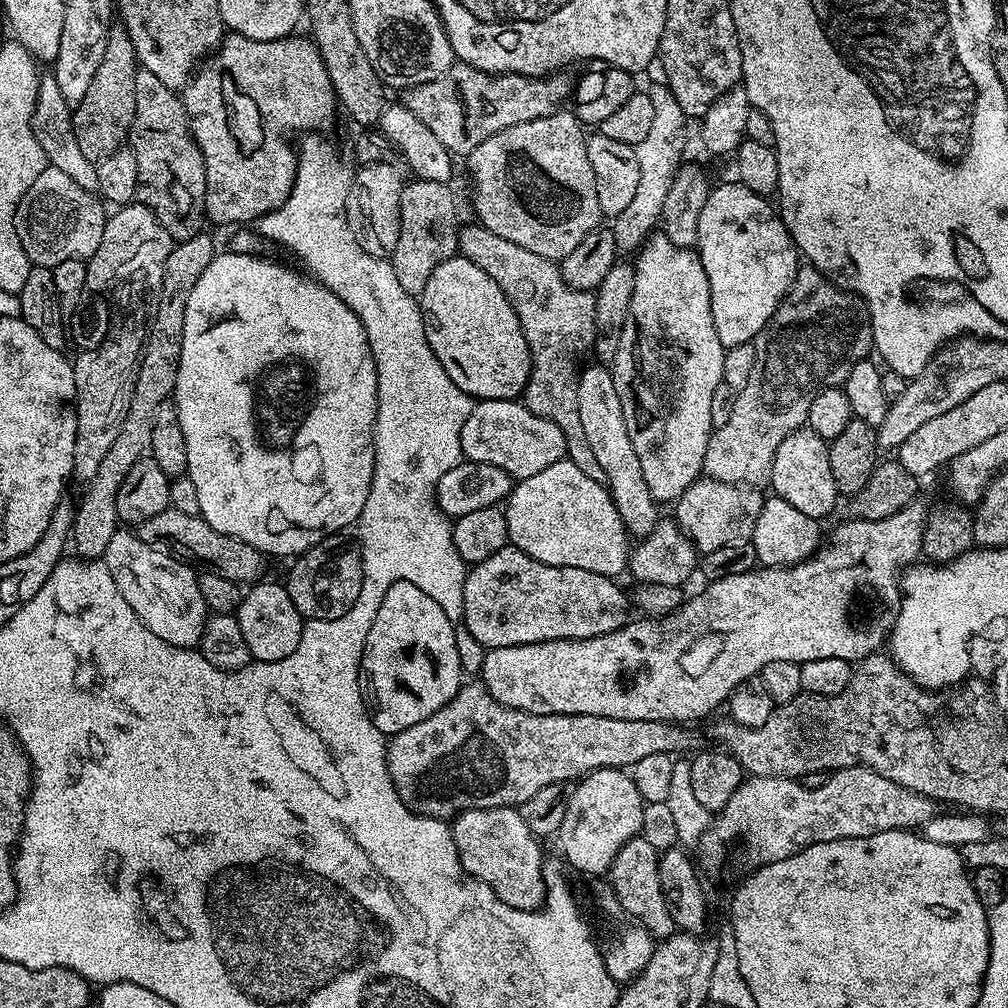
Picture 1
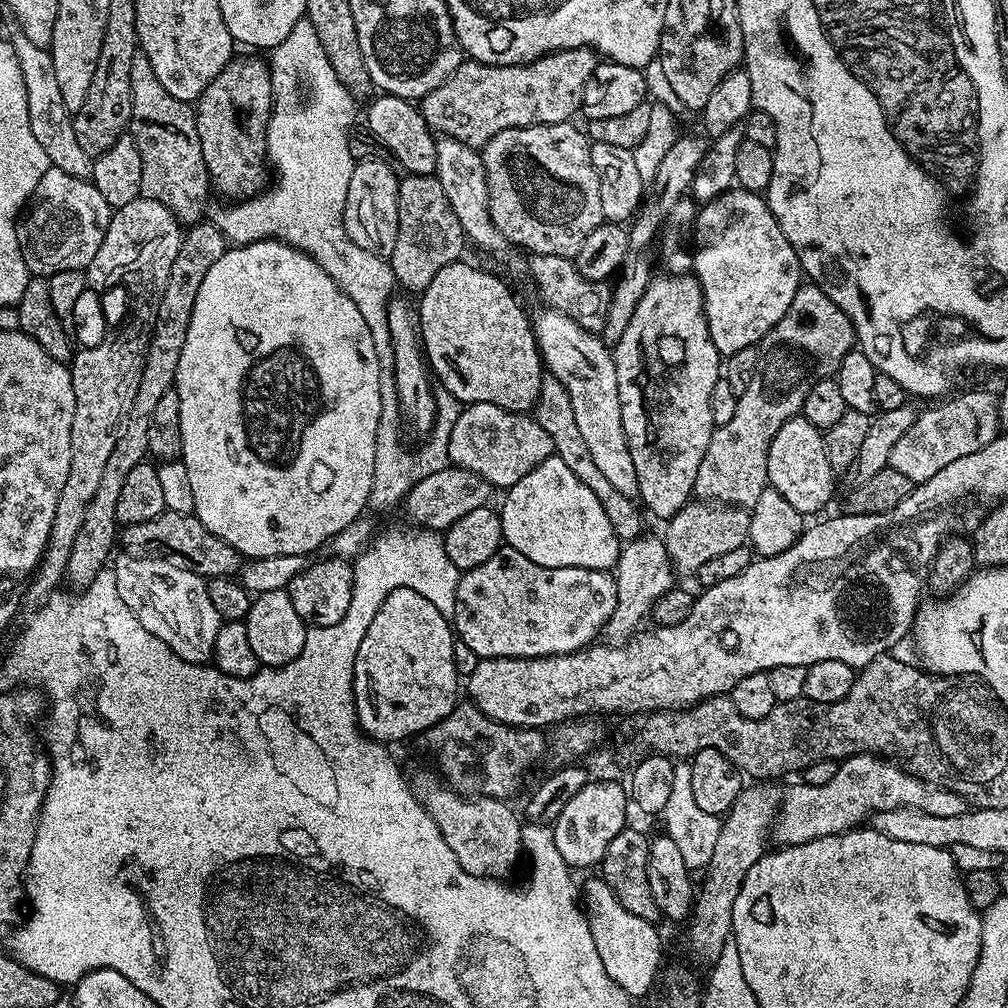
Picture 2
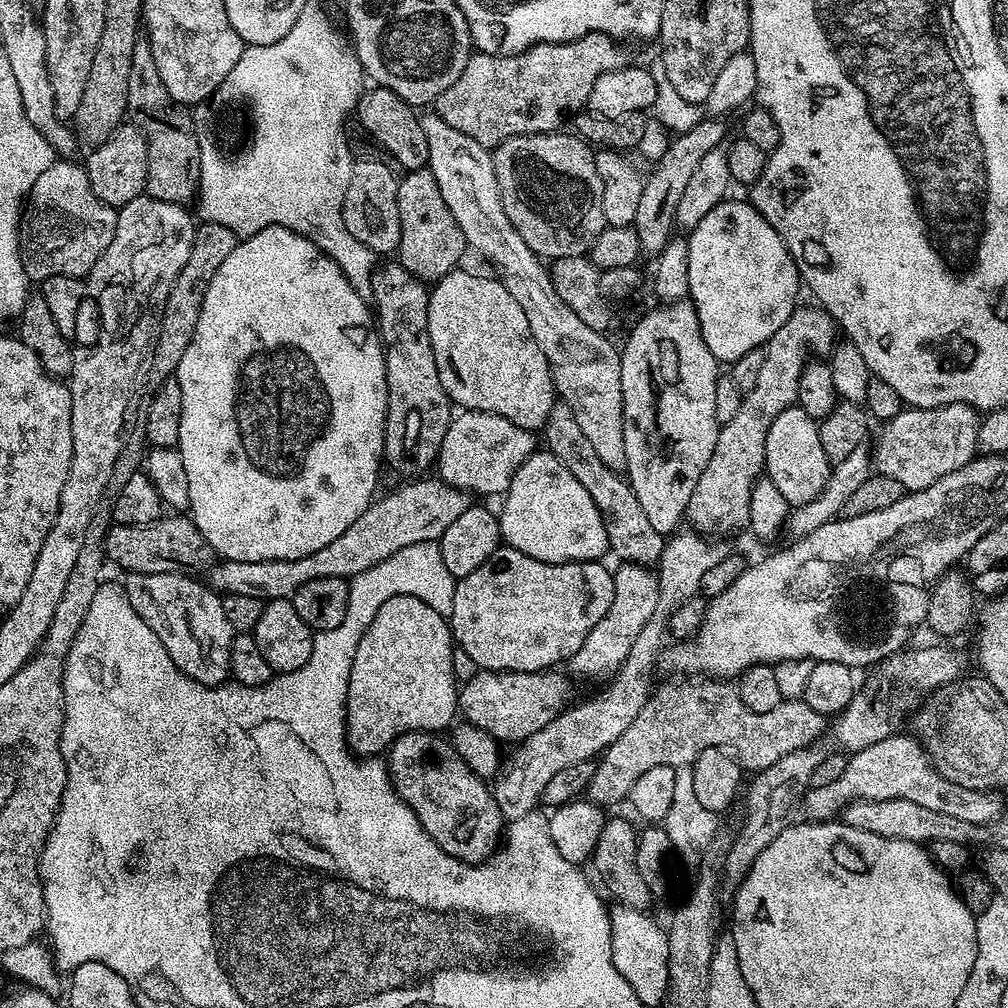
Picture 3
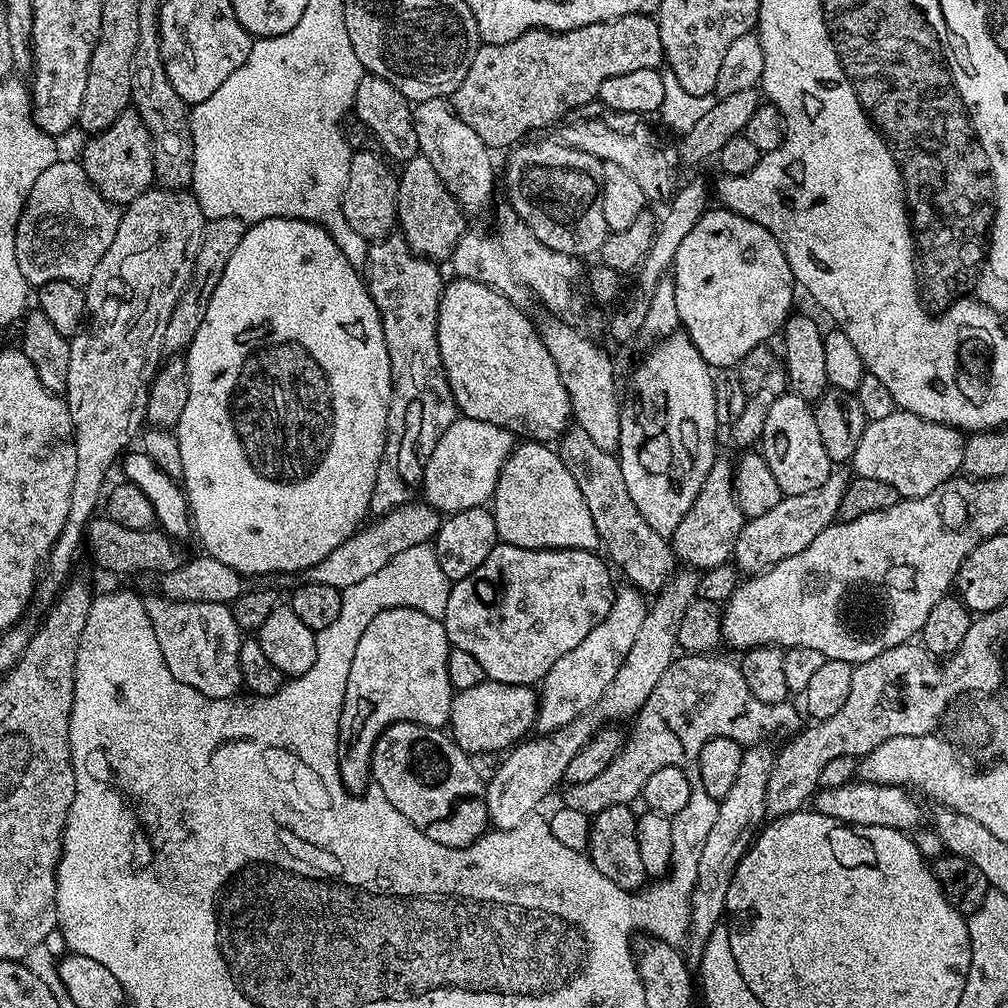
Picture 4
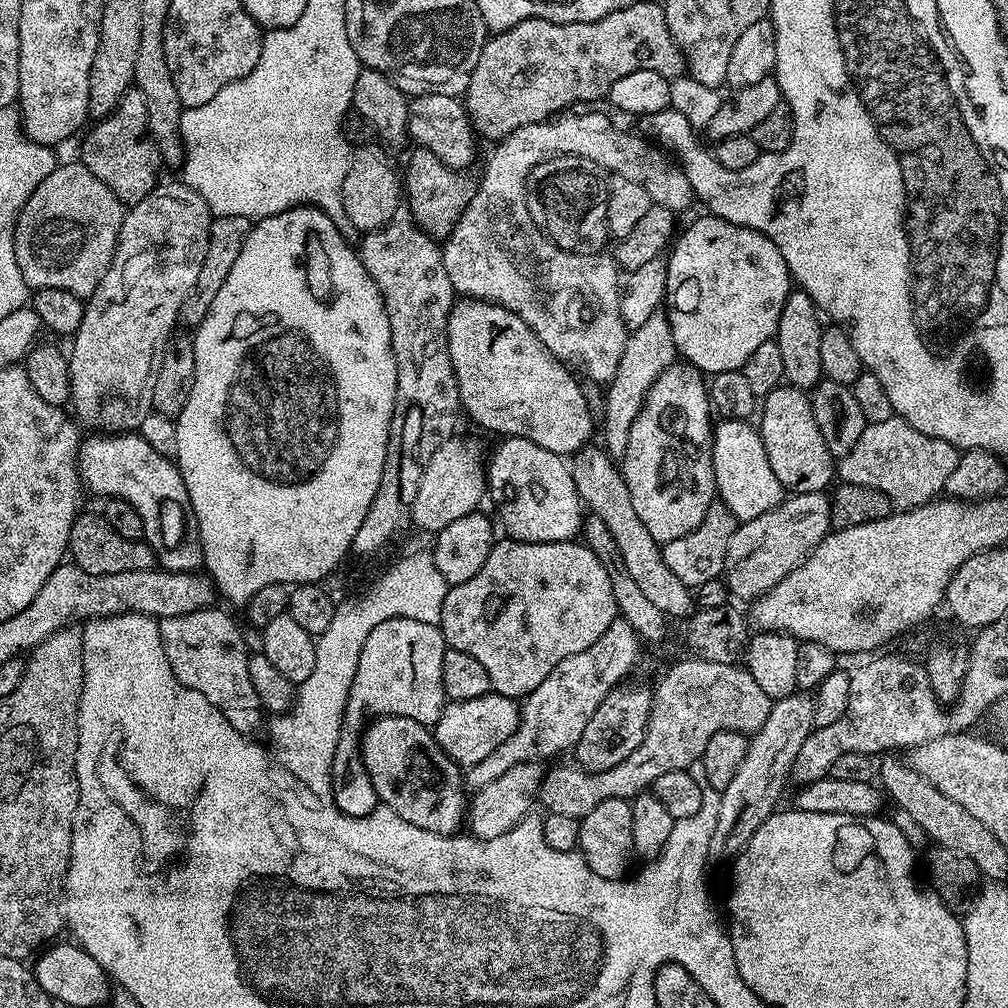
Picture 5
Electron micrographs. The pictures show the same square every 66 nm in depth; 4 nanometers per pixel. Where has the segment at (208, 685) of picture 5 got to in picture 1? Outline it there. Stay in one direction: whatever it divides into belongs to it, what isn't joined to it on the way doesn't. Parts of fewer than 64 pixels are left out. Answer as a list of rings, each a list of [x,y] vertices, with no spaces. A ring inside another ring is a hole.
[[[118,530],[110,538],[110,544],[106,546],[102,562],[114,578],[114,586],[118,586],[118,590],[122,590],[122,598],[126,598],[126,602],[130,602],[130,610],[134,610],[134,614],[138,614],[141,622],[150,630],[154,630],[154,634],[158,634],[158,638],[162,638],[162,642],[170,642],[179,648],[191,649],[195,649],[199,645],[204,633],[204,622],[210,613],[202,598],[202,590],[198,590],[197,569],[191,563],[185,562],[159,547],[142,542],[139,535],[132,530]]]

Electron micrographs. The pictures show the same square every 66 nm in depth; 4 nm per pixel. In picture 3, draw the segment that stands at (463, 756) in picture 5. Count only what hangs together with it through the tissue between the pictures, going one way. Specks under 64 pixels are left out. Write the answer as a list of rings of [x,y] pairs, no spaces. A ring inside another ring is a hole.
[[[479,670],[473,677],[459,685],[459,711],[467,723],[486,730],[486,734],[490,734],[497,742],[505,742],[504,740],[522,742],[530,738],[530,734],[538,734],[542,726],[554,722],[554,718],[558,713],[563,712],[569,703],[569,677],[559,676],[558,673],[559,671],[556,670],[543,672],[485,672]]]

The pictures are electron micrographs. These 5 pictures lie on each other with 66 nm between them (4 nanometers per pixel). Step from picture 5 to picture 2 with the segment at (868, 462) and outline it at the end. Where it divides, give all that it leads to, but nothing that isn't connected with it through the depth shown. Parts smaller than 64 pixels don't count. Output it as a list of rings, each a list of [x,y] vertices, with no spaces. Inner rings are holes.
[[[963,392],[937,403],[940,404],[937,408],[917,415],[914,426],[894,442],[894,450],[890,450],[888,459],[889,468],[898,470],[898,474],[906,474],[913,485],[921,484],[934,478],[938,470],[950,466],[950,462],[966,458],[966,454],[974,454],[974,450],[982,450],[982,446],[996,437],[1001,429],[997,397],[988,392]]]

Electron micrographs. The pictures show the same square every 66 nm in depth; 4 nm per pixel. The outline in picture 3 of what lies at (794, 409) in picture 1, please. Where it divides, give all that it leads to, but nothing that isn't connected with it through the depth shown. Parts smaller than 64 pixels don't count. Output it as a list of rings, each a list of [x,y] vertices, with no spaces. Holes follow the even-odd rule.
[[[797,306],[764,345],[764,361],[758,382],[754,390],[744,393],[738,414],[720,426],[718,442],[714,442],[714,454],[710,454],[710,462],[706,462],[706,470],[702,470],[698,486],[694,486],[694,494],[690,494],[684,515],[695,531],[712,534],[708,532],[736,532],[739,528],[748,528],[750,494],[764,472],[766,430],[770,430],[770,422],[774,422],[782,410],[797,403],[800,375],[809,363],[808,355],[817,352],[820,355],[817,357],[827,357],[837,343],[836,332],[838,336],[836,321],[823,308]]]

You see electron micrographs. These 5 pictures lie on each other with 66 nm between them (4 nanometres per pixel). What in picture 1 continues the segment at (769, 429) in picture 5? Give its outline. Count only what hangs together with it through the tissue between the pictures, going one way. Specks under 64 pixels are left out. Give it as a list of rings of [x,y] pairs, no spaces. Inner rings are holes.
[[[810,427],[799,428],[784,439],[778,446],[778,454],[774,454],[772,474],[770,477],[771,491],[781,496],[794,510],[802,510],[810,518],[823,521],[836,508],[838,493],[834,486],[834,474],[830,471],[828,444]]]

